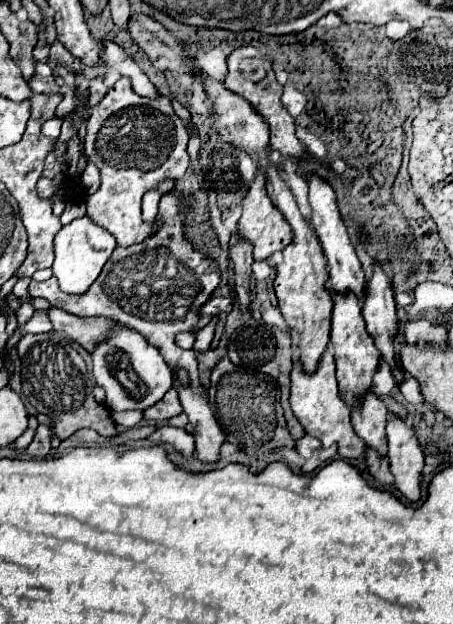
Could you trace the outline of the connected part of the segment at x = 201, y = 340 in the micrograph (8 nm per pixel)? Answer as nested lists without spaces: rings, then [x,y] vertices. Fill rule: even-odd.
[[[214,316],[209,324],[196,333],[196,342],[194,343],[193,350],[198,356],[198,352],[207,350],[214,338],[218,316]]]

